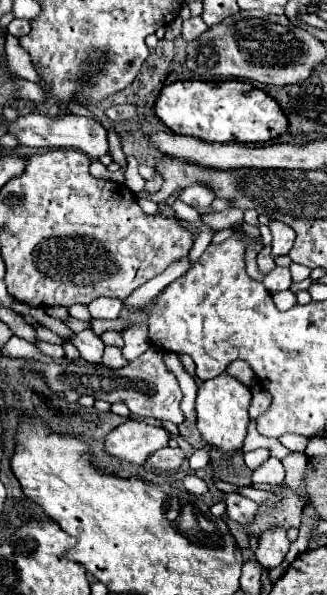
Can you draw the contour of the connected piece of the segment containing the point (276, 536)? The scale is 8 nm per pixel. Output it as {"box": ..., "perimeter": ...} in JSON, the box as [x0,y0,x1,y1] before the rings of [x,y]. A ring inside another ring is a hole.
{"box":[254,529,290,569],"perimeter":[[[268,529],[264,533],[258,549],[254,551],[254,555],[256,555],[256,561],[264,569],[272,569],[284,561],[288,549],[290,549],[290,541],[286,537],[286,531],[284,529]]]}

